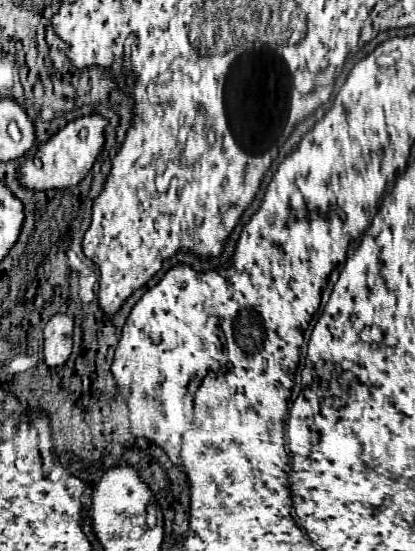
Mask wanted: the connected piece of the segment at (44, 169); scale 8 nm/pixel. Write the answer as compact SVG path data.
M85 116L69 122L63 130L53 134L45 144L39 146L33 160L25 160L19 168L19 184L29 190L51 190L51 188L71 188L77 186L83 176L91 170L99 150L103 148L107 120L101 116Z

